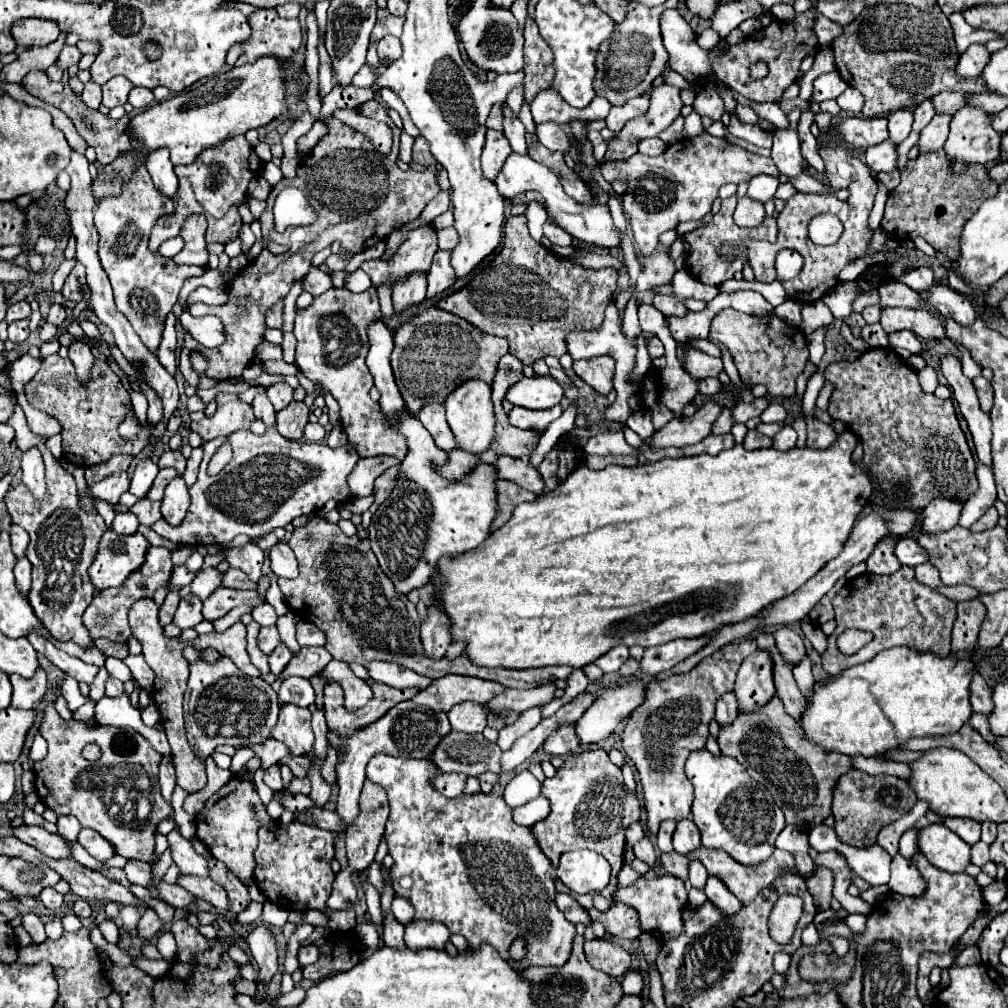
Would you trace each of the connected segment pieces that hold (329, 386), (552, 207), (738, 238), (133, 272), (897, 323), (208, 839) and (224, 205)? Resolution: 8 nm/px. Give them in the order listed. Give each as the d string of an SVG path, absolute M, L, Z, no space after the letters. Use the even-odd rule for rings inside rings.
M331 288L325 294L317 296L315 302L297 312L295 318L295 328L293 334L297 338L297 352L295 352L295 366L313 382L319 382L325 392L329 392L341 406L341 426L349 436L349 442L355 446L355 450L365 458L365 456L377 456L377 454L387 454L403 460L407 456L407 442L405 436L401 436L389 420L381 414L381 408L377 402L369 398L369 390L373 388L373 376L369 374L365 366L365 354L369 352L369 340L365 334L365 324L373 322L373 318L381 318L379 312L379 298L377 290L369 288L361 294L353 294L347 288Z
M511 152L511 156L507 158L505 166L501 168L501 174L497 176L495 184L497 184L499 192L505 198L513 198L515 194L521 194L521 192L527 192L527 190L541 192L541 196L545 200L547 216L549 216L549 220L553 220L555 226L559 226L561 230L565 230L567 234L571 234L579 242L603 246L603 248L609 248L609 250L611 248L621 248L621 232L611 222L609 208L603 206L603 204L581 204L581 202L575 202L573 198L569 198L561 190L561 184L559 184L557 174L553 174L553 170L549 170L541 162L535 162L529 156L521 156L521 154Z
M737 194L725 198L721 202L721 210L711 218L711 222L703 228L697 228L697 232L693 232L695 236L691 238L691 254L687 258L689 264L689 272L701 280L703 284L711 284L711 286L721 286L725 280L733 278L735 272L743 270L743 264L747 262L747 250L743 240L745 238L763 238L763 240L773 240L777 238L777 222L775 218L765 218L763 228L739 228L733 222L733 210L737 204Z
M137 162L133 178L123 184L119 196L101 198L95 208L95 228L99 232L97 254L111 280L115 304L153 354L159 348L165 318L175 306L183 282L189 276L201 276L205 272L199 266L179 266L171 258L149 250L149 234L161 214L173 214L173 200L153 186L143 162Z
M885 308L879 324L887 334L899 330L911 330L923 340L947 338L945 322L941 322L941 318L933 316L925 308Z
M233 778L225 788L223 798L215 806L211 806L207 812L197 814L197 838L209 848L211 856L221 860L243 884L253 884L253 850L257 846L257 830L263 824L271 824L271 816L267 814L265 806L259 800L255 782Z
M235 136L219 146L203 150L191 166L175 166L175 174L191 182L199 204L205 208L209 216L219 220L227 214L231 206L239 206L239 202L245 200L247 184L251 178L257 176L259 168L261 168L261 160L255 156L253 146L245 140L245 136ZM249 156L251 156L251 164L249 164Z

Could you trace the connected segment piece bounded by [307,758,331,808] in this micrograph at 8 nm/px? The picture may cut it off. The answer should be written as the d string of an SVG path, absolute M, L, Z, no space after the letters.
M311 758L311 768L309 768L309 780L311 780L311 784L313 784L313 788L311 788L311 792L309 792L309 798L313 800L313 804L317 806L317 808L323 808L325 806L325 802L329 800L329 796L331 796L331 788L329 788L329 784L321 778L321 774L319 774L319 766L323 764L323 760L317 760L317 758Z

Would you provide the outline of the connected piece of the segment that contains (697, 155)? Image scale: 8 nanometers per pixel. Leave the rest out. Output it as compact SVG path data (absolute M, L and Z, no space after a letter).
M703 132L701 136L679 140L667 146L667 150L655 158L635 154L625 162L603 164L601 174L609 182L617 178L627 180L629 188L621 198L623 212L629 220L639 252L651 254L665 230L673 230L679 222L701 220L705 214L709 214L721 184L749 182L749 178L757 174L777 176L779 170L771 158L751 154L739 146L729 144L725 138L715 138Z

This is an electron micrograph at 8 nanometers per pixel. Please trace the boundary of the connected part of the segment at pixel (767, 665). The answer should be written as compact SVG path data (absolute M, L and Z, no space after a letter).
M757 648L751 656L745 658L737 672L735 694L739 700L739 710L757 710L773 698L773 658L769 650Z

